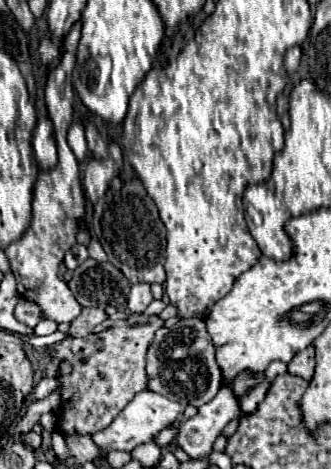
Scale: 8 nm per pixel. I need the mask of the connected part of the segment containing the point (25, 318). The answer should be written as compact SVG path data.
M22 299L16 307L16 319L34 329L38 325L38 321L42 321L44 317L42 317L42 309L38 309L38 305L34 305L32 301Z

